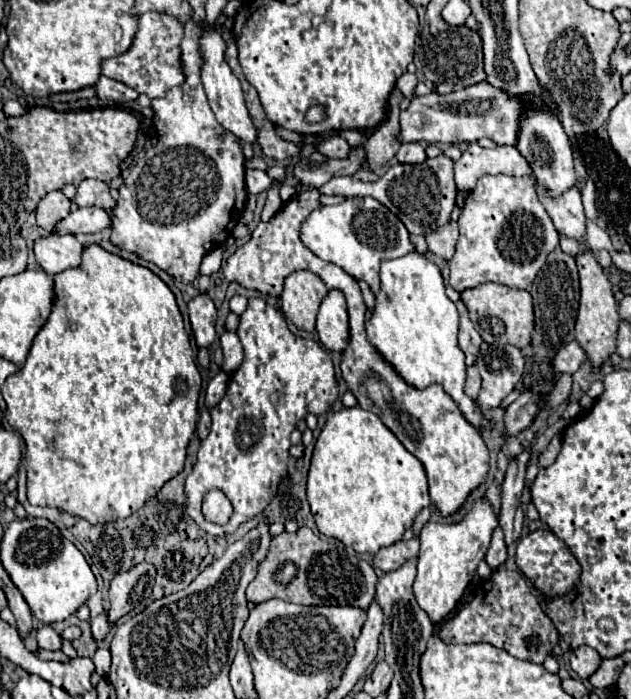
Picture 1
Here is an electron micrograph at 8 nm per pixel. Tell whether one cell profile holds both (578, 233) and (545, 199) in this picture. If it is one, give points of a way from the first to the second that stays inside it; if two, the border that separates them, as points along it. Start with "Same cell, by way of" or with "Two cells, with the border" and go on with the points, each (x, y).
Same cell, by way of (564, 214)

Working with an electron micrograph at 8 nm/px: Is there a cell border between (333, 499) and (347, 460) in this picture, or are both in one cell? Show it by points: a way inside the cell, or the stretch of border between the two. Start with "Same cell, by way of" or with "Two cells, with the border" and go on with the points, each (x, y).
Same cell, by way of (337, 499), (340, 480)

